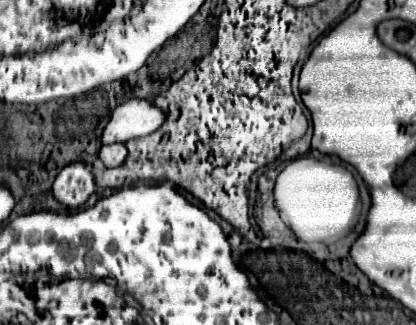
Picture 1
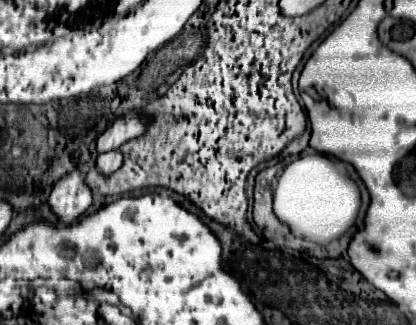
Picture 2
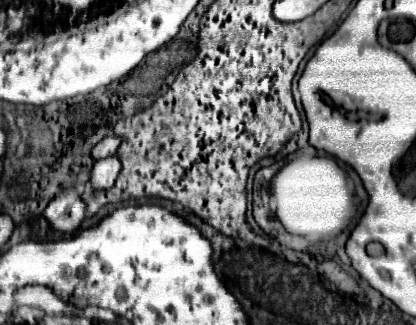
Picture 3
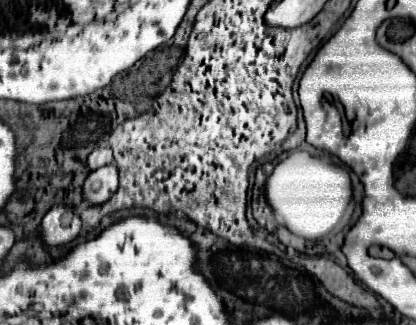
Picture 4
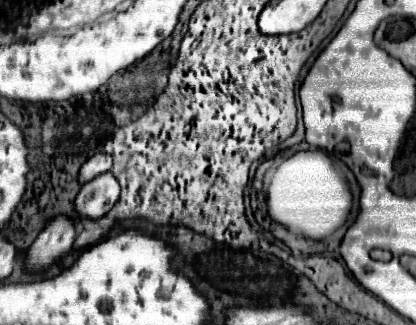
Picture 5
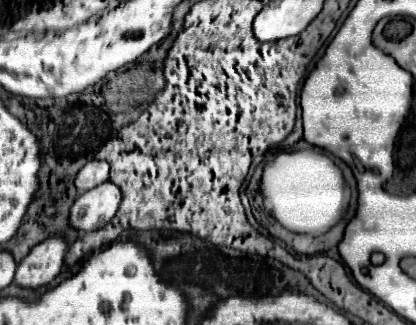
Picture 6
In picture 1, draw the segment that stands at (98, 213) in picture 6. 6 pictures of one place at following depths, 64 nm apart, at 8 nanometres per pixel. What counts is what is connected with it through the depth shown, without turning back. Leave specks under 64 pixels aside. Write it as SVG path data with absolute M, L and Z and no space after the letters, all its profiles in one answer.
M106 144L106 146L102 146L100 152L98 152L98 156L100 156L102 162L104 162L104 166L108 166L108 168L120 166L120 164L124 162L126 154L128 154L128 150L126 150L124 144Z

